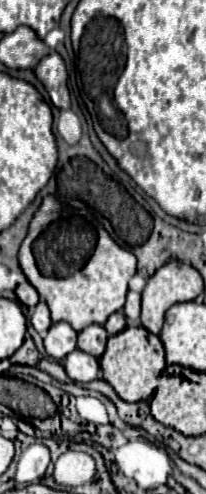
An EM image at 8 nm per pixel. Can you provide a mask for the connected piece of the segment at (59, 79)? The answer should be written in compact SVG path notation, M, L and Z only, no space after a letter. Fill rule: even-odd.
M55 50L37 64L35 74L43 82L43 86L45 86L47 94L49 94L51 102L57 108L71 108L65 62L63 62L63 58Z

